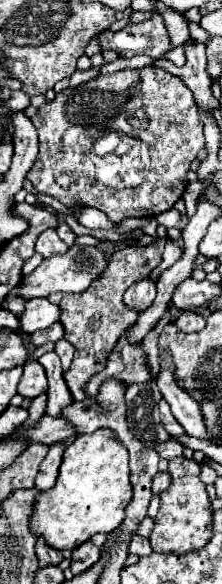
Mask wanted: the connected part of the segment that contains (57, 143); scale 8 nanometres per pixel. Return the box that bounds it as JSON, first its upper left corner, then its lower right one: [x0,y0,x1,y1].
[27,68,205,224]

